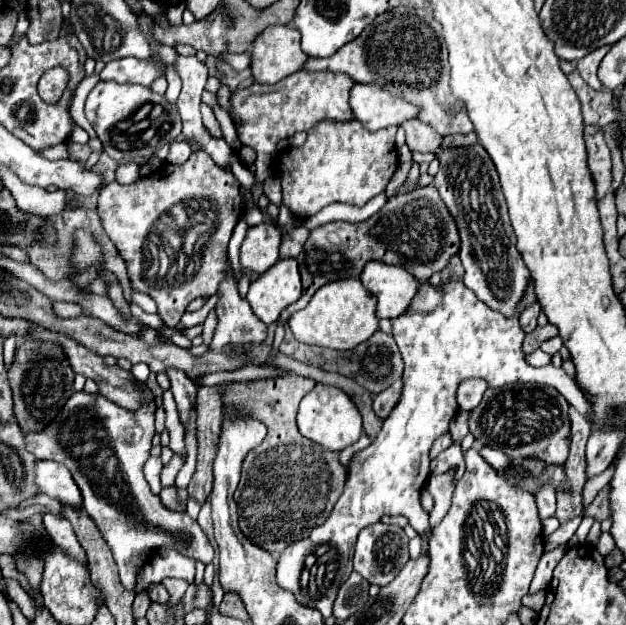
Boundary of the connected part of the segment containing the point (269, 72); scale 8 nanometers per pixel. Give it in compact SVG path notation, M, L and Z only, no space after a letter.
M277 25L265 29L251 47L253 77L257 83L275 85L287 75L303 69L309 59L301 51L301 33L289 25Z

